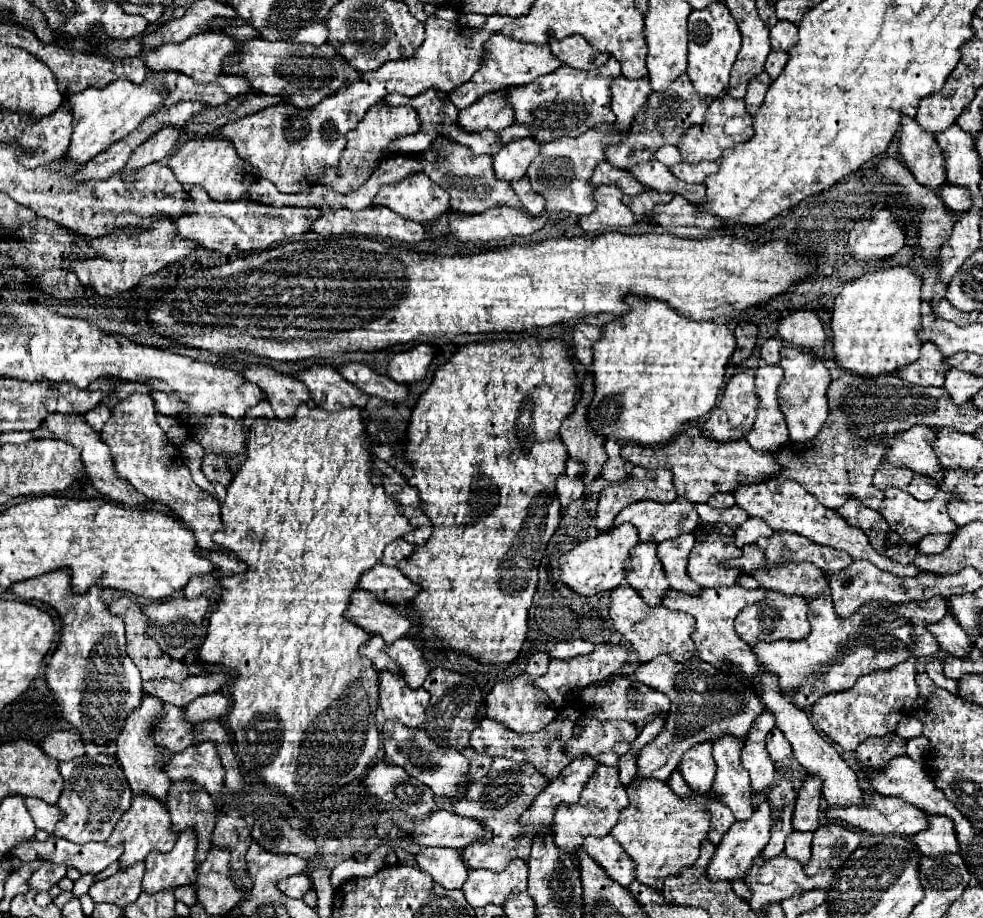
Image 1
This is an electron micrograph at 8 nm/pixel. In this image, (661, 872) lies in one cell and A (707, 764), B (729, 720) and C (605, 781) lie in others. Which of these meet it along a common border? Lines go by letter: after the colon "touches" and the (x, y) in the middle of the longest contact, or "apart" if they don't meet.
A: touches (701, 793)
B: touches (650, 778)
C: touches (621, 810)

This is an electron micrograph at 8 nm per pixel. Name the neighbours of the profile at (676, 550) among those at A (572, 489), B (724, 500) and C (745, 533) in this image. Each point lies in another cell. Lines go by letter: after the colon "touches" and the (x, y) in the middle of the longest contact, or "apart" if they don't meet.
A: apart
B: apart
C: apart

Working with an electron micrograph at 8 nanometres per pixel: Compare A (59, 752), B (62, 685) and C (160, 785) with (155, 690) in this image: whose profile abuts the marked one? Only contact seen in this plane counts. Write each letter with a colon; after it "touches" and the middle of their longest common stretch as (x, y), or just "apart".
A: apart
B: touches (141, 687)
C: touches (154, 697)

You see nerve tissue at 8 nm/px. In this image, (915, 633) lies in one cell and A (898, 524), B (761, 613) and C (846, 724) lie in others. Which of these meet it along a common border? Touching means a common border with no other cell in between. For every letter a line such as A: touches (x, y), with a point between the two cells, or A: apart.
A: apart
B: touches (786, 639)
C: touches (861, 677)

